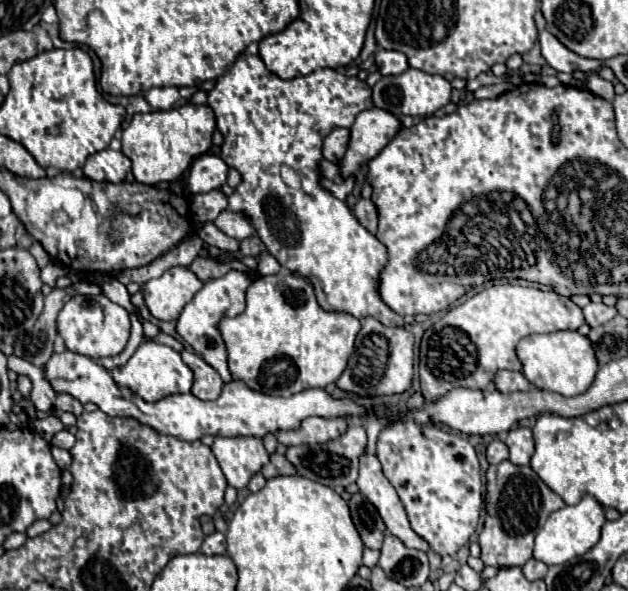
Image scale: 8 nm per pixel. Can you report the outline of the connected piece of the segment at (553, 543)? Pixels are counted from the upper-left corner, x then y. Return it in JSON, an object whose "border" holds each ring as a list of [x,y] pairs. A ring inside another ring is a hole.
{"border":[[[585,496],[585,498],[581,498],[581,502],[577,502],[573,506],[565,506],[561,510],[555,510],[547,518],[545,526],[541,528],[541,532],[535,538],[533,558],[541,560],[545,564],[565,564],[571,558],[585,554],[589,548],[593,548],[599,542],[599,534],[601,534],[603,524],[605,524],[603,506],[593,496]]]}

